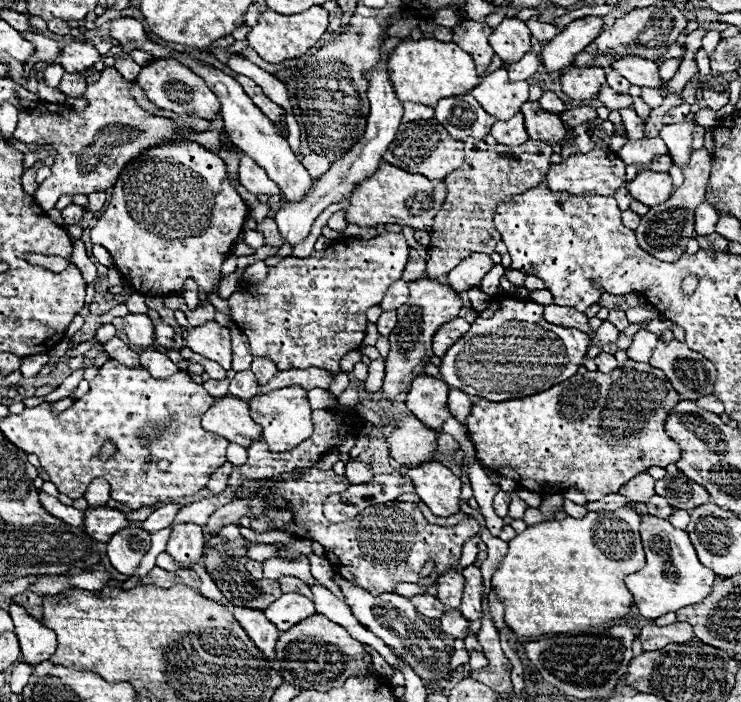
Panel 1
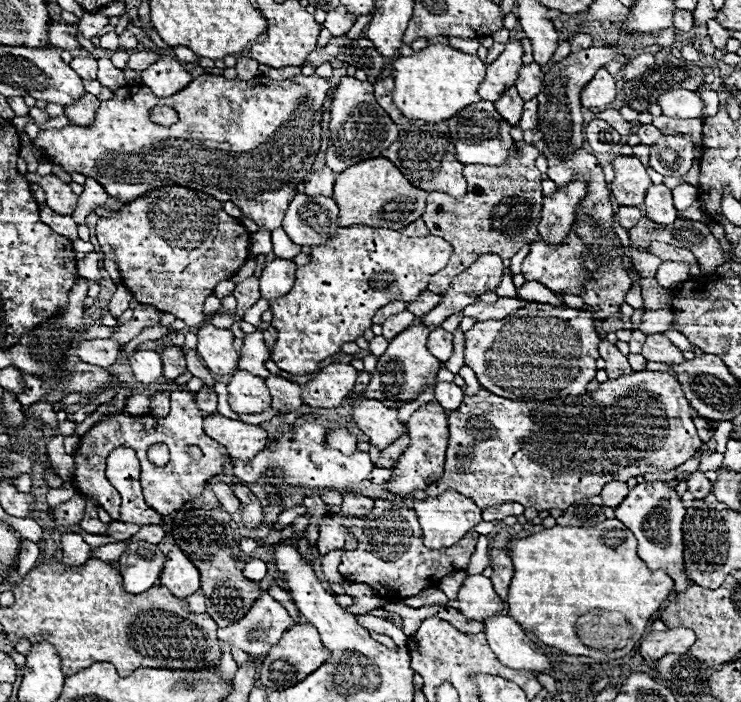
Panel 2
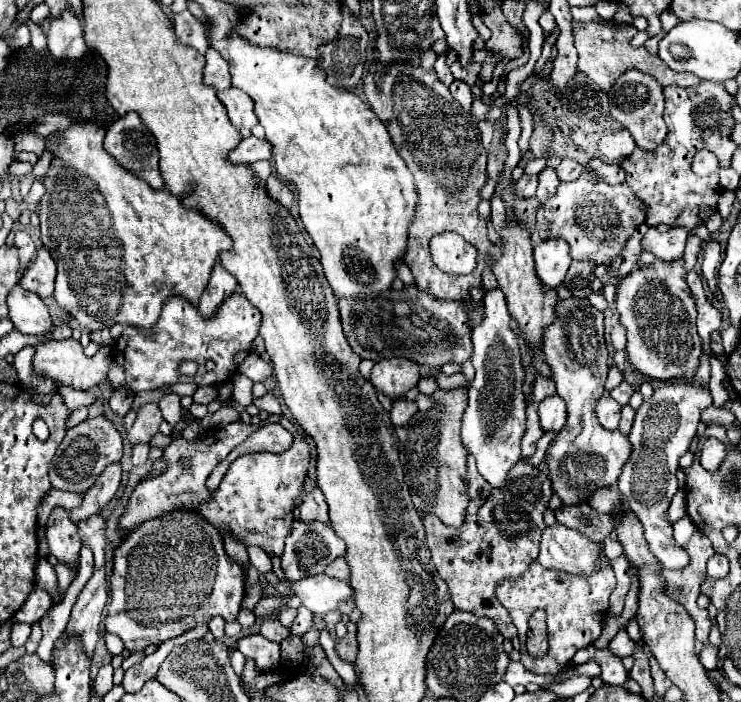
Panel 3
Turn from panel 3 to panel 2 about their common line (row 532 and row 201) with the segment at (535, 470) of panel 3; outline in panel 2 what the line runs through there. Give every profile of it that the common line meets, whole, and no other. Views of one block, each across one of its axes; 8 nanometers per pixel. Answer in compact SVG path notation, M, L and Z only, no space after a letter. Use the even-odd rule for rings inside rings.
M518 140L514 142L508 160L504 160L504 164L496 168L484 164L464 166L468 190L460 200L456 200L454 196L444 196L444 192L428 194L422 220L426 222L432 236L440 236L452 244L448 266L430 276L428 290L432 290L434 294L444 294L452 278L464 272L480 254L498 254L500 258L512 258L524 244L530 244L530 240L538 236L536 224L540 220L542 208L542 174L534 164L538 156L540 152L534 144Z

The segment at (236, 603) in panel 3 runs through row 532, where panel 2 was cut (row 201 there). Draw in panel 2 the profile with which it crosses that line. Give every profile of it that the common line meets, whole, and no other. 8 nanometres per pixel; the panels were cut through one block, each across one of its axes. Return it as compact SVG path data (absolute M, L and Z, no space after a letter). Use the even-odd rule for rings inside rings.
M160 186L144 196L126 202L108 220L98 220L96 236L102 252L118 262L124 286L140 304L150 304L160 312L170 312L188 326L200 326L204 316L204 300L214 292L220 280L228 280L248 258L250 232L240 220L222 210L222 202L184 186Z

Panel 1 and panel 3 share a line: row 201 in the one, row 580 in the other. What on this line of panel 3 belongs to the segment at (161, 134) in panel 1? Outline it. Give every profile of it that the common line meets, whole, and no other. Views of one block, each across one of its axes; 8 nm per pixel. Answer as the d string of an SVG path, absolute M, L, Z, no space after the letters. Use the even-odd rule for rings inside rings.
M40 558L38 566L36 566L36 586L40 586L42 590L46 590L50 594L52 604L60 604L62 598L60 598L60 590L58 590L56 570L44 558Z

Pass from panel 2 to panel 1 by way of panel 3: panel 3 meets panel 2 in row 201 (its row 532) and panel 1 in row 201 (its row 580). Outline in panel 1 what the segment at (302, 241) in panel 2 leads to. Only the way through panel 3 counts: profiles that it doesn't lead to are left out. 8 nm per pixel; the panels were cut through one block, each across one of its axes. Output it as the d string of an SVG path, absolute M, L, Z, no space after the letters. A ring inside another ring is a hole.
M176 58L182 64L186 64L190 70L194 70L198 76L202 76L206 80L206 84L210 86L210 90L220 98L222 104L222 120L224 120L224 128L226 134L230 136L232 144L244 152L246 156L250 156L258 166L262 166L266 170L266 174L270 176L270 180L274 180L278 184L278 188L282 190L282 196L288 202L298 202L306 190L312 186L312 178L308 176L306 168L300 164L300 160L296 158L296 154L290 150L288 142L284 136L280 136L276 132L276 126L262 114L262 110L246 96L246 92L242 90L242 86L228 74L224 74L222 70L210 68L210 66L202 66L196 60L190 58Z

